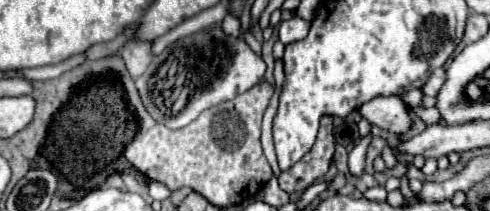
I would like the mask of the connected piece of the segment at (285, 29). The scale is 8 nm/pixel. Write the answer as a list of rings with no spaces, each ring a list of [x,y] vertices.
[[[292,16],[290,20],[282,20],[280,26],[278,26],[280,42],[282,42],[282,44],[290,44],[290,42],[296,42],[296,40],[306,38],[308,26],[310,26],[310,22],[302,20],[300,16]]]

